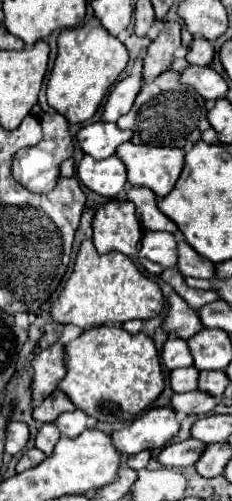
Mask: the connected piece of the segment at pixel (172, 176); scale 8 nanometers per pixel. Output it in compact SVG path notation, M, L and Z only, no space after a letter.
M121 143L115 153L127 169L127 181L135 187L149 187L157 197L167 195L177 183L185 153L181 149Z

